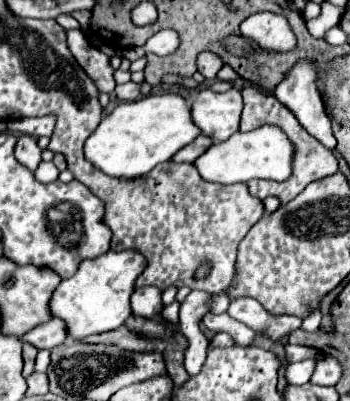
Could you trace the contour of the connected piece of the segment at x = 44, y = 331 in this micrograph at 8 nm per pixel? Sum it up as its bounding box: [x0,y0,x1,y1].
[20,320,66,350]

